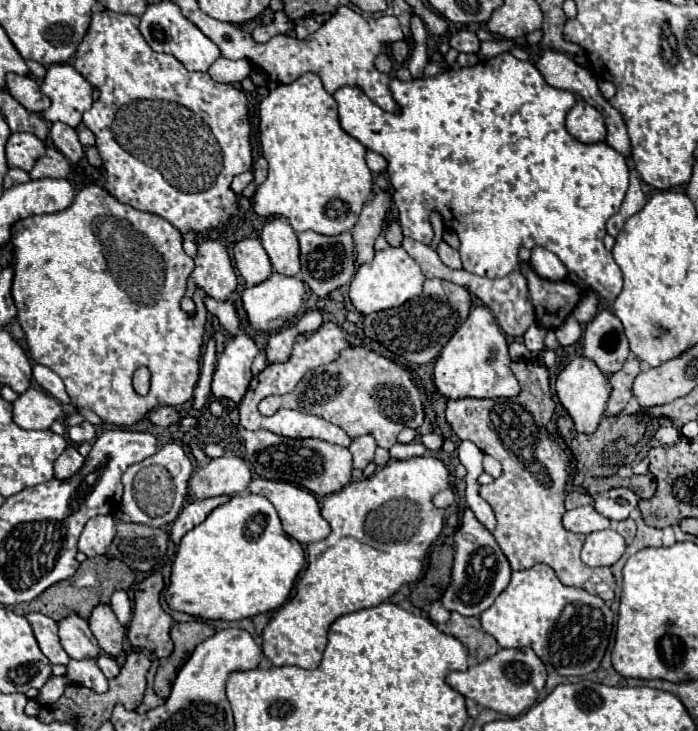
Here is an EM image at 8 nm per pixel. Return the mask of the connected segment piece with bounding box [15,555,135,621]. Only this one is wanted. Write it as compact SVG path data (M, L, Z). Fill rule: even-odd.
M103 555L103 557L85 559L73 577L69 577L67 581L59 581L59 583L51 585L51 589L47 589L47 593L41 593L37 599L33 599L29 603L15 605L15 611L19 615L27 615L31 611L39 611L39 613L43 613L43 615L47 615L47 617L51 617L55 621L61 621L69 613L77 613L83 619L89 619L91 609L97 603L101 603L101 599L103 599L103 603L107 603L115 589L129 591L133 581L135 581L135 573L123 561L119 561L115 557Z

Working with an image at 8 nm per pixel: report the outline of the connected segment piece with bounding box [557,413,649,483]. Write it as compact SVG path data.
M615 415L615 417L603 417L597 431L587 437L581 433L575 433L573 421L569 417L557 419L557 433L565 439L567 447L571 449L575 461L577 461L577 473L575 473L575 483L581 483L587 477L611 477L619 471L623 465L631 465L635 459L635 445L643 439L645 427L649 423L649 417L637 419L635 415Z

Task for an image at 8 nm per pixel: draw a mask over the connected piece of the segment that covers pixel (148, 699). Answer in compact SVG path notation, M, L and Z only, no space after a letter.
M147 687L147 691L145 691L145 697L143 697L143 701L141 701L141 705L137 707L137 713L145 713L145 711L149 711L149 709L153 709L153 707L157 707L157 705L161 705L163 701L153 693L153 689L151 687Z

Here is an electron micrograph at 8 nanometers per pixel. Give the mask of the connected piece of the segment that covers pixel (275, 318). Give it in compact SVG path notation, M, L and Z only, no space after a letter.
M271 273L271 277L265 279L263 283L247 287L241 295L241 301L243 301L243 309L247 313L249 325L255 331L267 331L269 333L269 331L277 331L289 317L293 317L301 309L303 295L305 295L305 289L303 289L301 279Z

